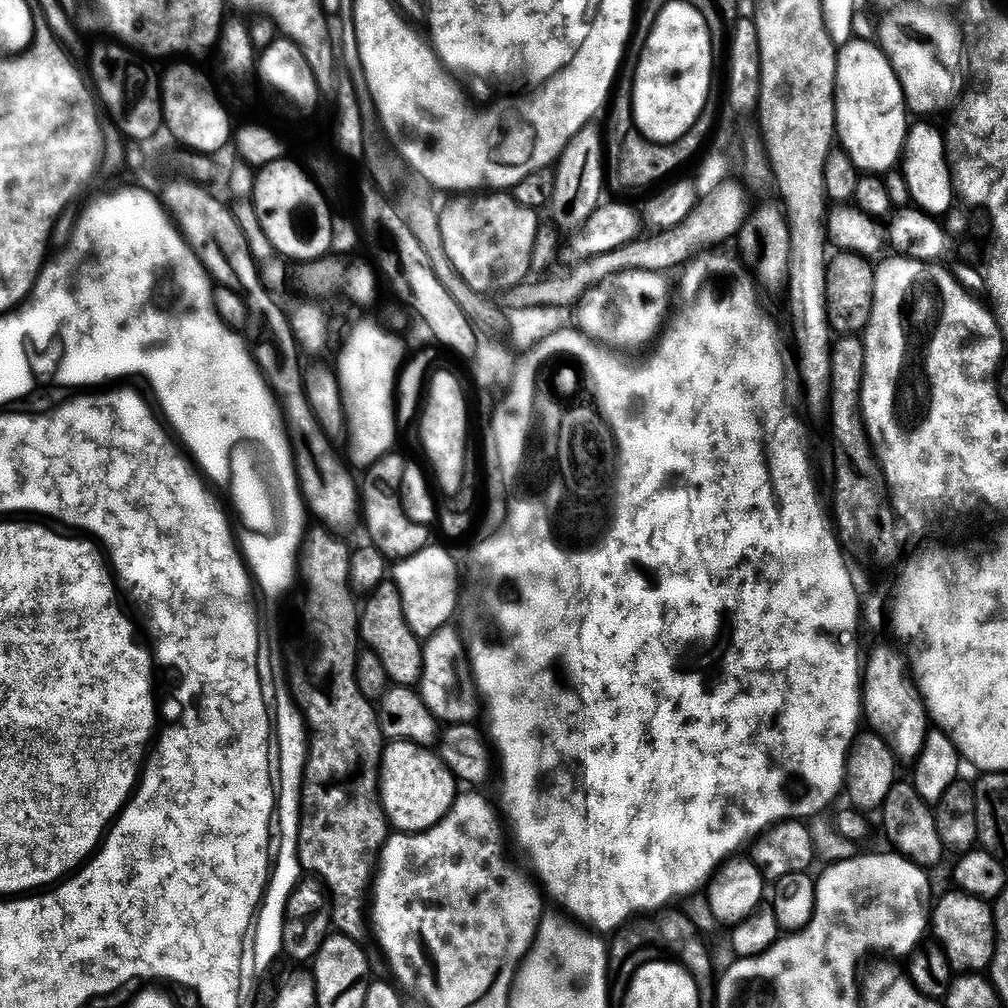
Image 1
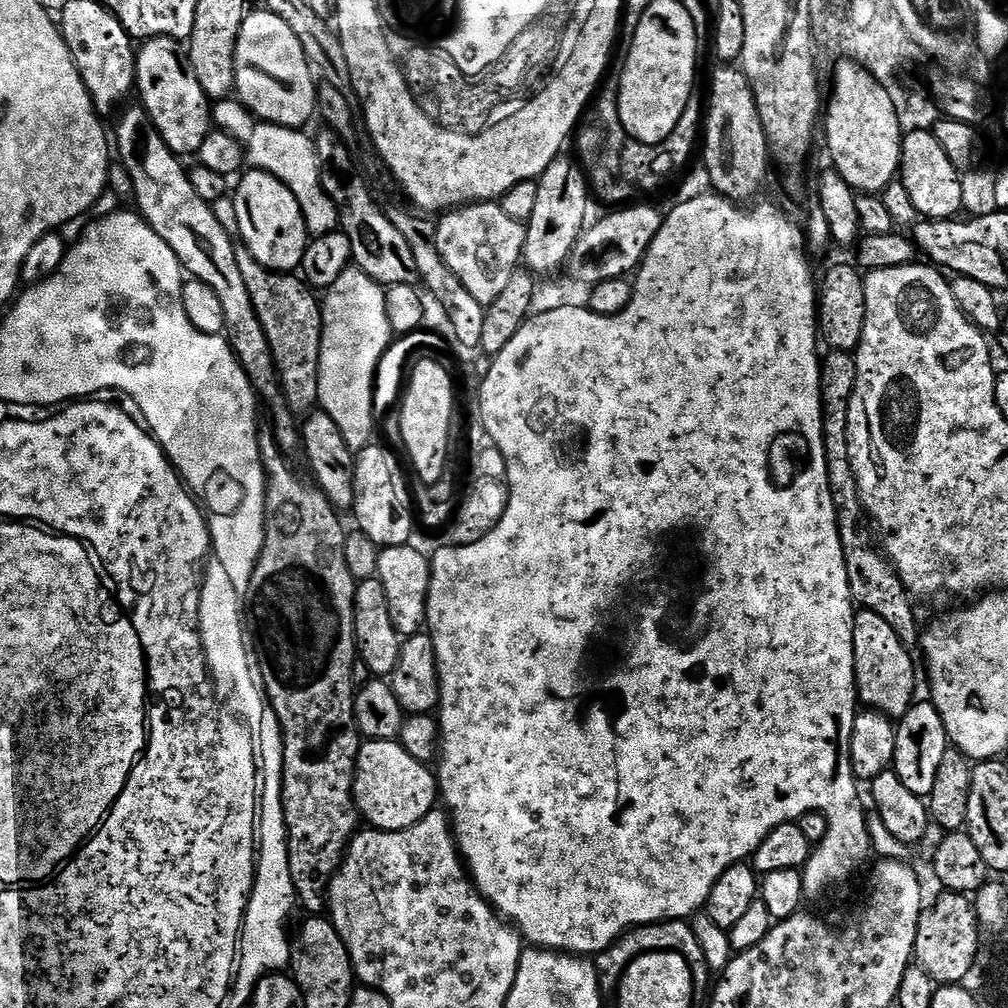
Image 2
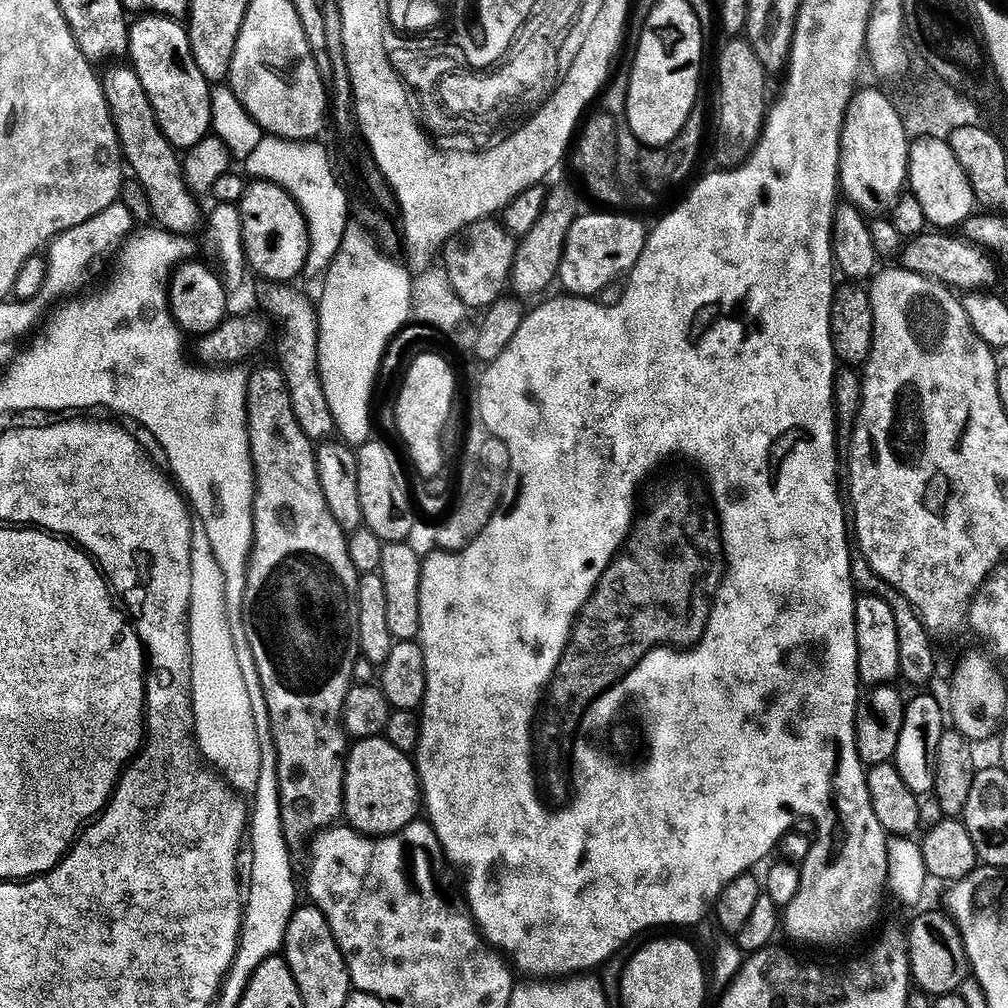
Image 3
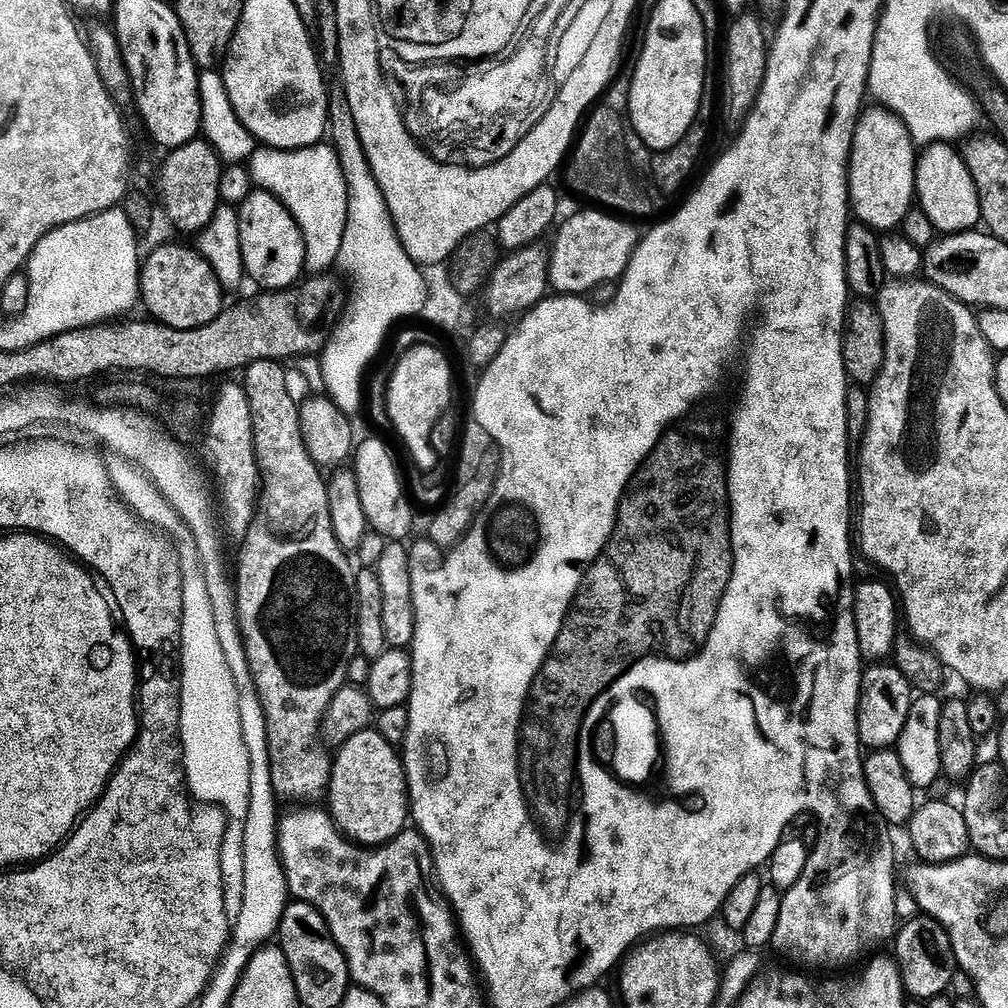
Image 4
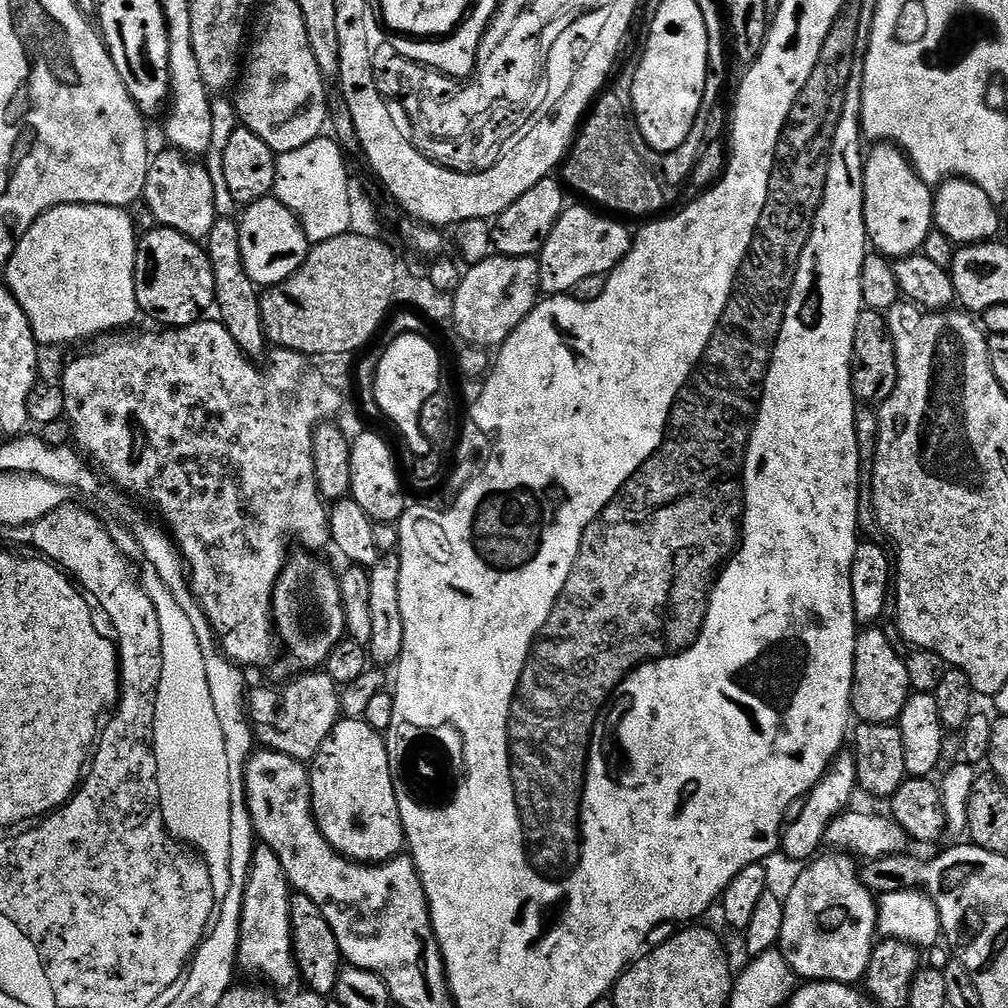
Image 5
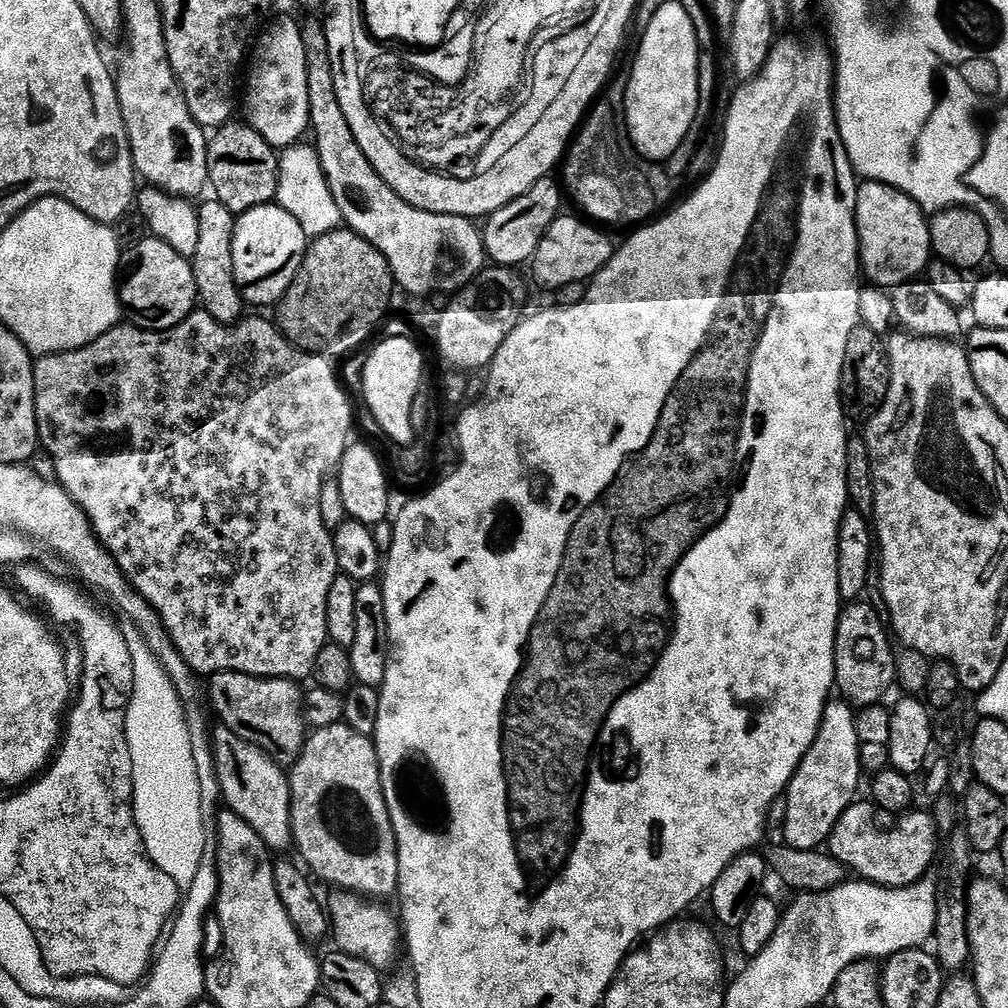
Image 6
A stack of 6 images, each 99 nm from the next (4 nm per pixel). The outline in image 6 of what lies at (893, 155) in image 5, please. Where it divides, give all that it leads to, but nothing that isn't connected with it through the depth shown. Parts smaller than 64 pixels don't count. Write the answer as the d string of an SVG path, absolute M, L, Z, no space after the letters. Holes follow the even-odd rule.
M869 180L857 187L856 233L863 275L868 275L873 285L885 290L915 281L927 269L933 255L932 230L924 209L906 193L879 180Z

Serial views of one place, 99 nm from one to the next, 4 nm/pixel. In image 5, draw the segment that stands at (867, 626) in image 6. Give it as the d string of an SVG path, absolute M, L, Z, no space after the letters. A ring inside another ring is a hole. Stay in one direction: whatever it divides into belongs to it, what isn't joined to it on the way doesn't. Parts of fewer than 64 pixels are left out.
M865 627L856 637L852 714L857 721L865 724L896 724L912 692L912 683L906 674L904 656L896 653L887 634L876 628L878 627Z

